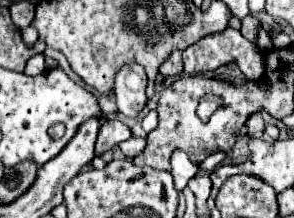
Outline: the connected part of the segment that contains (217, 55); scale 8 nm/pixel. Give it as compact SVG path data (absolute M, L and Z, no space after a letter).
M234 28L200 38L194 42L194 46L182 50L182 72L194 76L200 72L216 70L218 66L224 66L232 60L238 62L244 74L254 72L254 78L262 78L262 52L254 44L246 42L246 38L242 38L242 34L238 34Z

